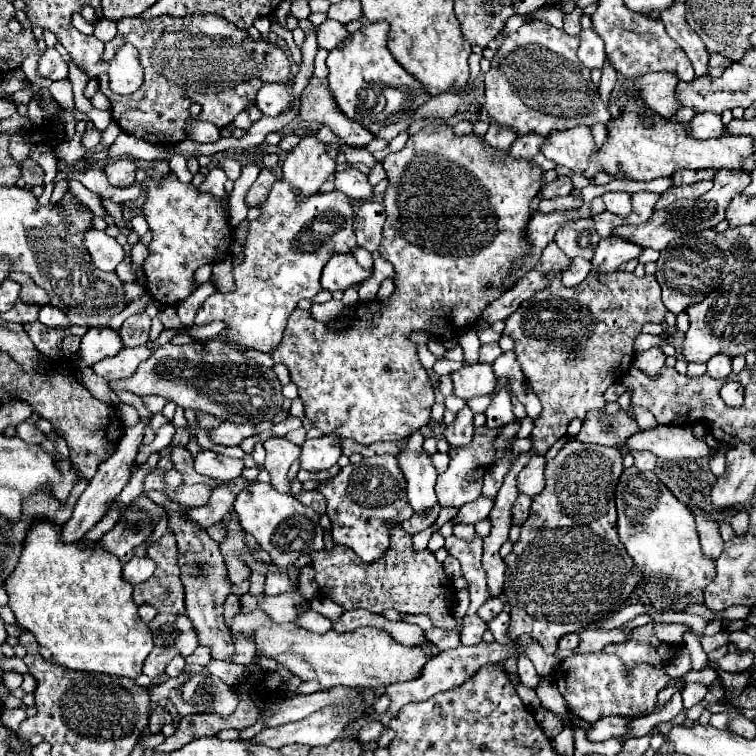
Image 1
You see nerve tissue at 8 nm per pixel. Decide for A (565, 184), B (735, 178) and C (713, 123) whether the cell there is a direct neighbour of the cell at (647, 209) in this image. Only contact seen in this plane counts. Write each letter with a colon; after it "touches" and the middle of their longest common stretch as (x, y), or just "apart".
A: apart
B: touches (640, 223)
C: apart

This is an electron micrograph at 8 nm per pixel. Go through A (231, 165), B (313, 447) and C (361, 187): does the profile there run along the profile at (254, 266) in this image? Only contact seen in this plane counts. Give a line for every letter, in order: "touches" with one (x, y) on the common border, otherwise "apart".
A: apart
B: apart
C: touches (346, 195)

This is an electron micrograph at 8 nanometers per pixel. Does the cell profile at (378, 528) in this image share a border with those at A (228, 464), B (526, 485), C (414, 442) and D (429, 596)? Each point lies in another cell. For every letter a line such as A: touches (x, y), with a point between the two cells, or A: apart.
A: apart
B: apart
C: touches (406, 484)
D: touches (365, 560)

